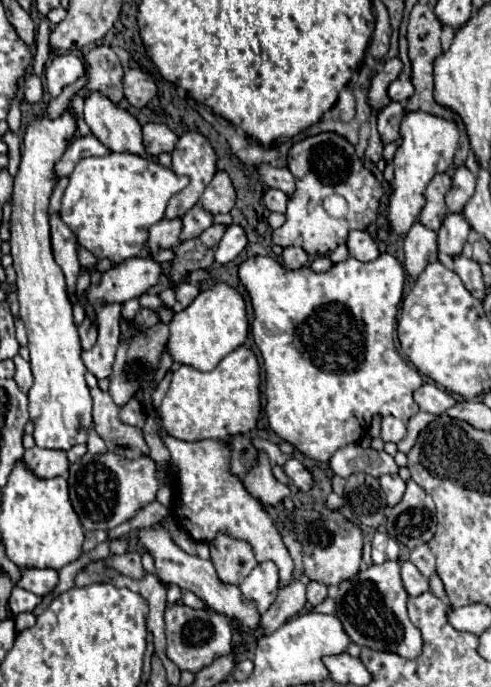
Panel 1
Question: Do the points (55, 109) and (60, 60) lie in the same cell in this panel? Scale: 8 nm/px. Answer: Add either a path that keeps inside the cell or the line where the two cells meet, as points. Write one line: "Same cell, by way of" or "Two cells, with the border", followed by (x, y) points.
Two cells, with the border (52, 98), (58, 97), (63, 92), (63, 89), (66, 86), (75, 83), (82, 76), (82, 74), (84, 73), (82, 57)

